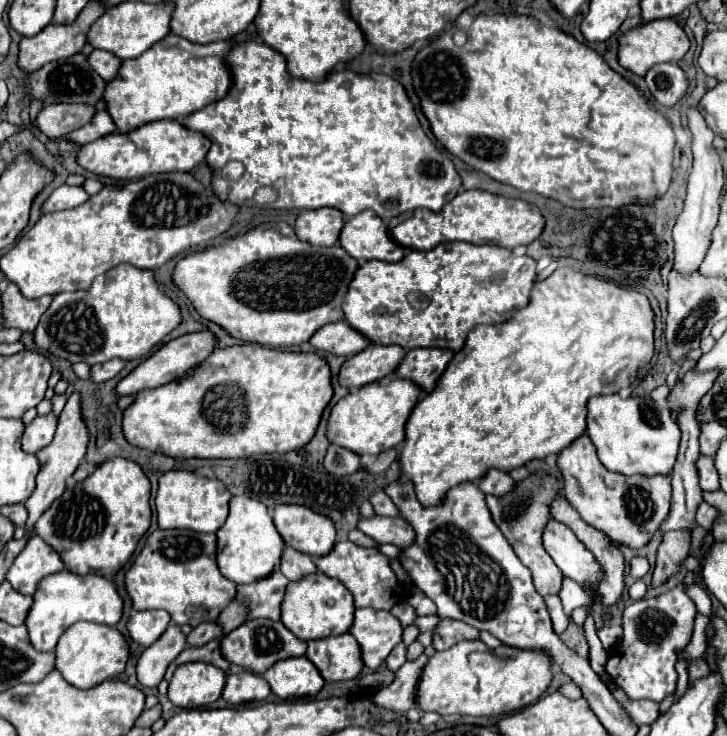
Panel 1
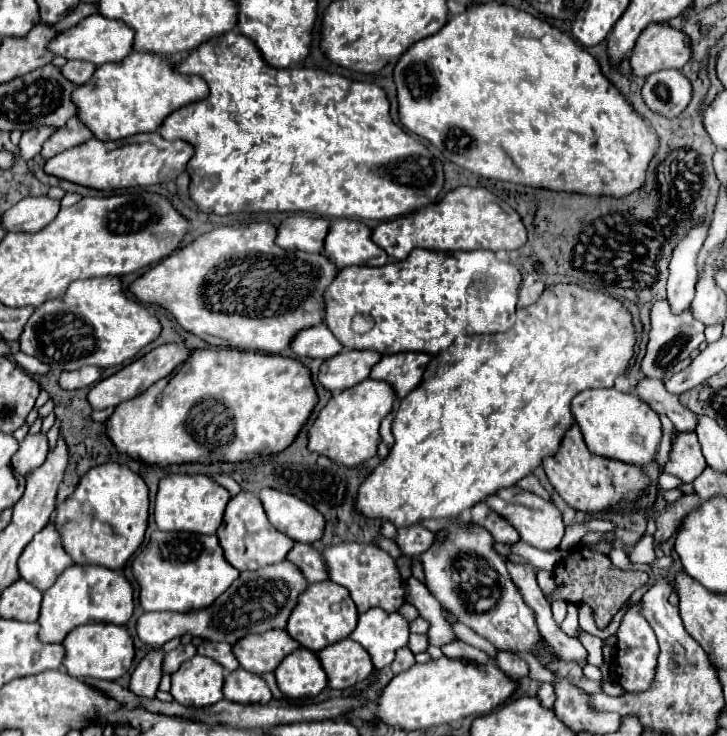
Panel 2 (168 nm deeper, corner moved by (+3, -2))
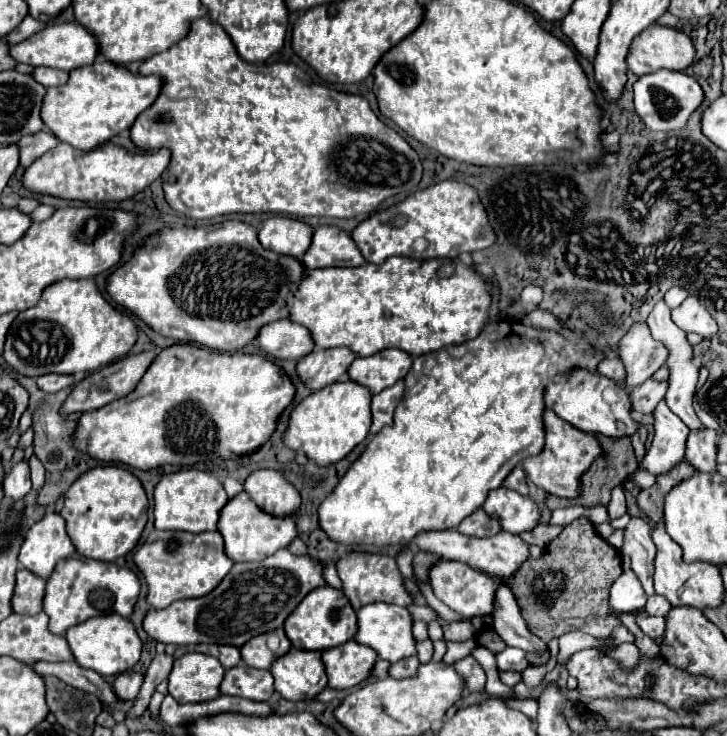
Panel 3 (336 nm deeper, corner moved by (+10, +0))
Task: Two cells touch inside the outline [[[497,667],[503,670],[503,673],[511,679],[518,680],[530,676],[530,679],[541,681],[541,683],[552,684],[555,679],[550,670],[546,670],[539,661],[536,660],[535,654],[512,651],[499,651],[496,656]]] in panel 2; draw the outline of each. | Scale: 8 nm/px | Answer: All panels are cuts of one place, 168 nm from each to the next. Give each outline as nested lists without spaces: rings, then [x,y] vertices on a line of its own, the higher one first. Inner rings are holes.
[[[499,651],[496,656],[497,667],[511,679],[518,680],[529,676],[529,668],[525,661],[521,661],[512,652]]]
[[[512,651],[512,653],[513,656],[516,656],[518,659],[521,659],[521,661],[525,661],[527,663],[530,679],[541,681],[541,683],[552,684],[553,679],[555,679],[554,674],[550,670],[546,670],[546,668],[536,660],[535,654],[519,651]]]

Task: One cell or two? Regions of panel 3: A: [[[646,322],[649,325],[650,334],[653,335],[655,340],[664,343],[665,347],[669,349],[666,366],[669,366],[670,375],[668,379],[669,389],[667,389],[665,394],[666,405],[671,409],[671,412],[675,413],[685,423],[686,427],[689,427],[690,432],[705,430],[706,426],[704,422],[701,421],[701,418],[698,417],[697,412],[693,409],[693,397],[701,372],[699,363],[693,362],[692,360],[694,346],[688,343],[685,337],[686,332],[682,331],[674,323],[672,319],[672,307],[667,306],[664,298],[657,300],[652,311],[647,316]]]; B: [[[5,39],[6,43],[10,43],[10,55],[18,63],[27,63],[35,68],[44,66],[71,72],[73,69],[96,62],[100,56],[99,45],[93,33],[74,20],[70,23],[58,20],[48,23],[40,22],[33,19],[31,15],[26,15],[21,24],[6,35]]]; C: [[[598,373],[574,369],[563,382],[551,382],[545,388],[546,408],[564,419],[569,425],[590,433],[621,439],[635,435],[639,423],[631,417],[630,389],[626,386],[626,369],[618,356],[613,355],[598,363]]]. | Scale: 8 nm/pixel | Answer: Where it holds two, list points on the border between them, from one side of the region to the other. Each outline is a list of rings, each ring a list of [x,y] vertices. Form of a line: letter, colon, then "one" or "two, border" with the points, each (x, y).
A: one
B: two, border (49, 23), (45, 28), (10, 46)
C: two, border (597, 373), (611, 378), (626, 387)

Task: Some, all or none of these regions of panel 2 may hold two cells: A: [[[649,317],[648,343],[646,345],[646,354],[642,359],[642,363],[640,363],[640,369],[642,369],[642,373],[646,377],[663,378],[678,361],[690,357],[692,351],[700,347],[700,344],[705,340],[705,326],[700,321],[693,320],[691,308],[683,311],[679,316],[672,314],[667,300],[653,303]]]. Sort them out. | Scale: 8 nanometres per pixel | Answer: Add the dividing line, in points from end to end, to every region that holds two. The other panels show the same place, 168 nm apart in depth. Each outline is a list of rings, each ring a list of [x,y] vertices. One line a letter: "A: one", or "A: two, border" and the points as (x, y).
A: one

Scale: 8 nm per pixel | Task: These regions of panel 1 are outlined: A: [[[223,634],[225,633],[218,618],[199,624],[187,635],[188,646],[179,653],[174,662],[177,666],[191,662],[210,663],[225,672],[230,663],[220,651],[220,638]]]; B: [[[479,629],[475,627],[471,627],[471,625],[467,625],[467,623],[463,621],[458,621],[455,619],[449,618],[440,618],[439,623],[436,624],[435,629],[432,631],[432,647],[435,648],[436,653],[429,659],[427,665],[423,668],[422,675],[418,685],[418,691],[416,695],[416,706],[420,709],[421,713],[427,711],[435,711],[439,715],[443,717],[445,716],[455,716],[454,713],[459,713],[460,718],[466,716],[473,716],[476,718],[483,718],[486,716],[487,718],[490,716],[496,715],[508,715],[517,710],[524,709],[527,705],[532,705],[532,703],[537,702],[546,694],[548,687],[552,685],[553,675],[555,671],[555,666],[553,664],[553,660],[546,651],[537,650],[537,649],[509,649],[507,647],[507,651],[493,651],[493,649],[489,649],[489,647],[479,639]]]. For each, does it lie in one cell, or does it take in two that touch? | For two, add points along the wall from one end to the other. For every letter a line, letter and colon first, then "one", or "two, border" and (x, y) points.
A: two, border (219, 639), (215, 638), (200, 645), (188, 646)
B: two, border (478, 638), (460, 640), (448, 648), (436, 652)

